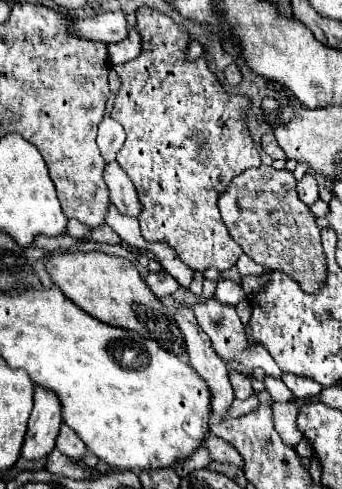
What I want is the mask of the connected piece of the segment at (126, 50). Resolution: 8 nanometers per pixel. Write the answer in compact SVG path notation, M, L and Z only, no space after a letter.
M132 27L128 31L124 41L108 45L108 51L110 51L110 65L120 65L120 63L126 63L130 59L136 59L140 55L140 51L142 51L140 35L138 35L136 27Z

